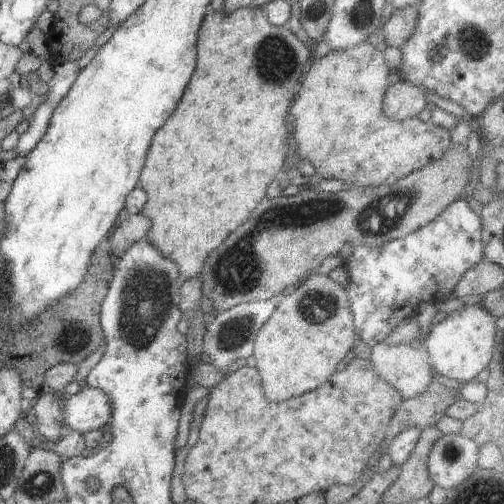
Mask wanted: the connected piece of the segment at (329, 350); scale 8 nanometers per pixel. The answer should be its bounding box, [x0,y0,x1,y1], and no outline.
[253,274,357,402]

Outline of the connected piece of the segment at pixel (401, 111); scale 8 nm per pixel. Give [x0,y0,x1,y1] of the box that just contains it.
[383,76,427,120]

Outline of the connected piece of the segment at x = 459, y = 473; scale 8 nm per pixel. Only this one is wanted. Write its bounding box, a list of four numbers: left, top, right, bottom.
[428,434,479,489]

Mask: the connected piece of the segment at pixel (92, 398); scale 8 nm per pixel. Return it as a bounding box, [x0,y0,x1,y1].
[63,387,112,433]

